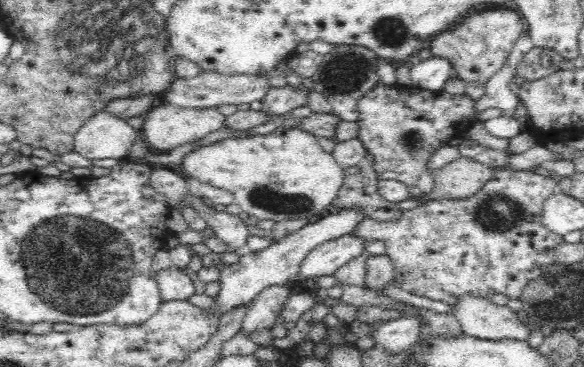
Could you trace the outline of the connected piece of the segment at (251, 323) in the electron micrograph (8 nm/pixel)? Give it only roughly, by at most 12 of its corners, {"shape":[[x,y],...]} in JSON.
{"shape":[[288,284],[266,287],[249,304],[241,334],[270,329]]}

